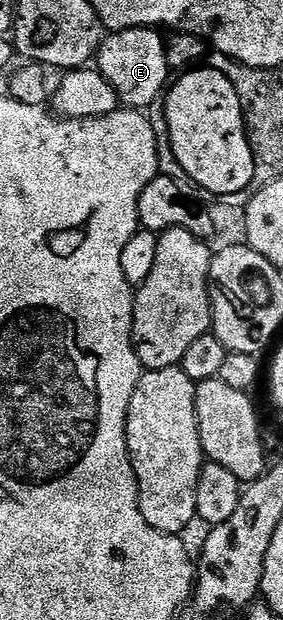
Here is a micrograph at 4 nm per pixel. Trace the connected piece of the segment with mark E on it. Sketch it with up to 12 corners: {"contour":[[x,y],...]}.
{"contour":[[110,32],[96,68],[130,110],[159,103],[172,76],[163,33]]}

